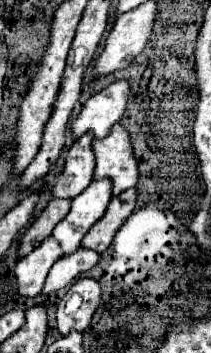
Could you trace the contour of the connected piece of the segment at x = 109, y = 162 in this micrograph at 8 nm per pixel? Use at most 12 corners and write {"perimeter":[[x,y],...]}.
{"perimeter":[[115,123],[93,141],[95,179],[113,179],[115,195],[137,185],[129,131]]}

